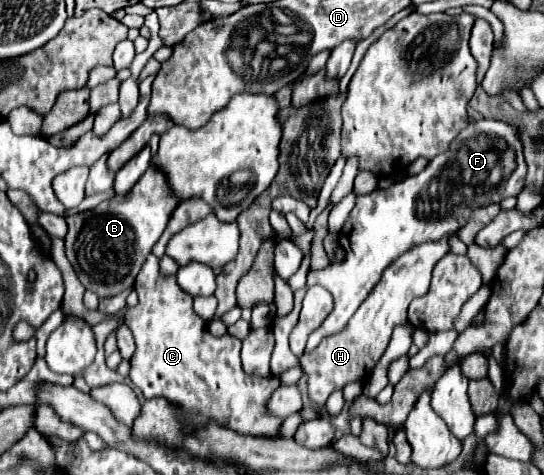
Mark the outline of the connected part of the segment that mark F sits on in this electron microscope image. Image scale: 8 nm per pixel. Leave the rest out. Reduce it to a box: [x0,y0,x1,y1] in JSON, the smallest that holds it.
[271,120,527,376]

